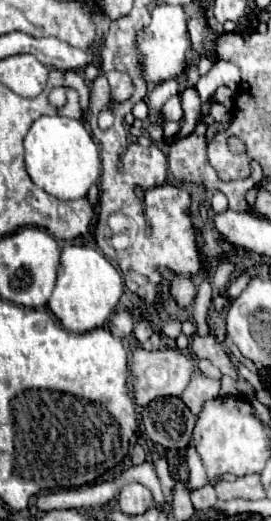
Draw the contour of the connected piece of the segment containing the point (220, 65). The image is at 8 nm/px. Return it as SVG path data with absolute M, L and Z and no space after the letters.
M216 61L214 67L200 79L200 97L208 101L220 85L238 85L240 83L240 69L228 61Z

